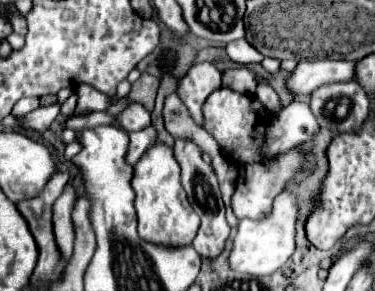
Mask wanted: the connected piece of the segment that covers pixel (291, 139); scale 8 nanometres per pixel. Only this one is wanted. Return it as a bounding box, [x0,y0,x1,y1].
[263,100,319,156]

